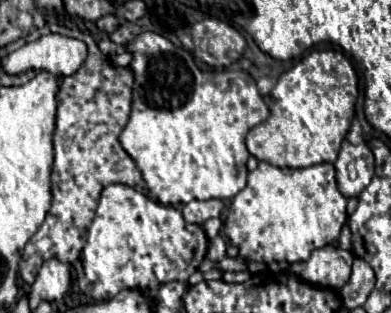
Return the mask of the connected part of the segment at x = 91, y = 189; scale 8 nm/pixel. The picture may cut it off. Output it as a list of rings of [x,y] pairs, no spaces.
[[[58,27],[58,33],[84,41],[88,45],[88,57],[78,73],[60,77],[62,85],[58,91],[52,165],[52,207],[40,229],[26,243],[18,263],[20,277],[30,285],[34,283],[40,265],[50,257],[58,257],[64,263],[72,263],[80,257],[82,247],[86,245],[84,235],[94,219],[104,187],[122,183],[140,191],[144,189],[142,175],[138,173],[134,161],[130,161],[130,155],[118,145],[118,133],[122,133],[130,117],[130,85],[134,81],[130,69],[114,67],[90,35],[68,27]]]

